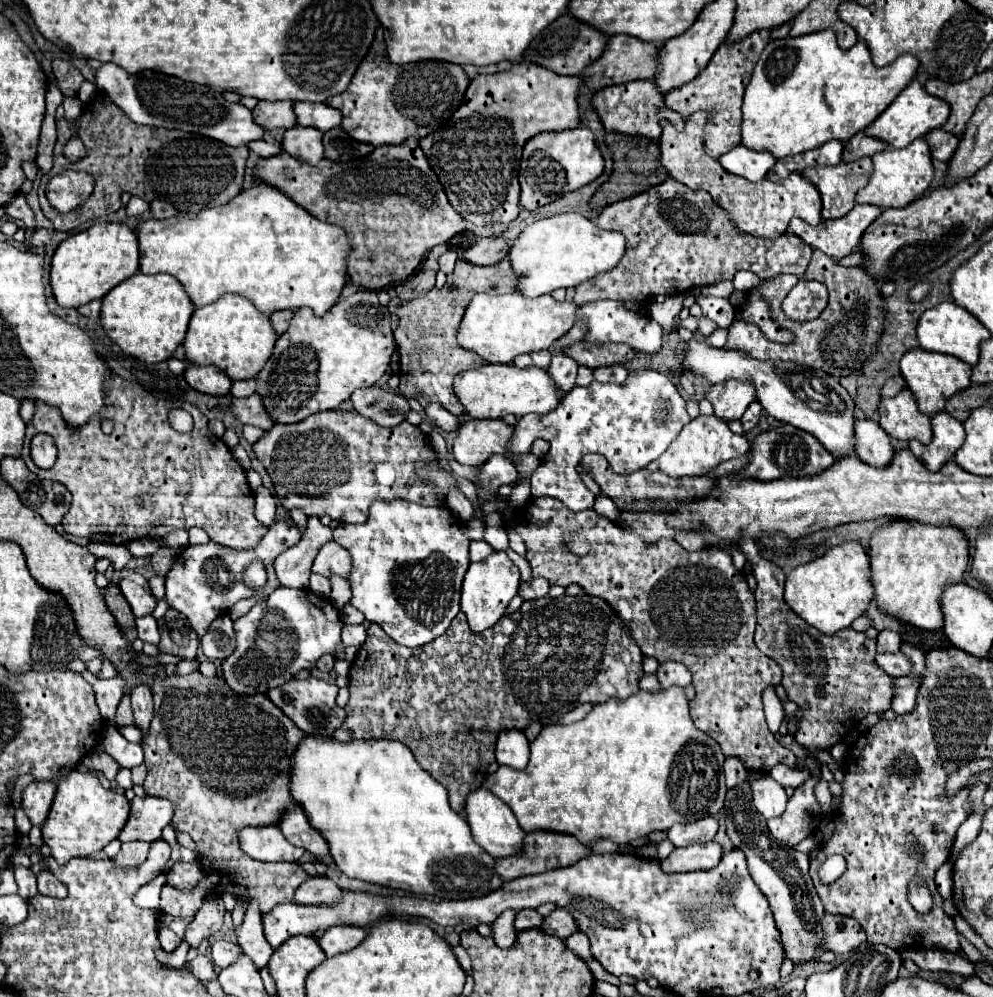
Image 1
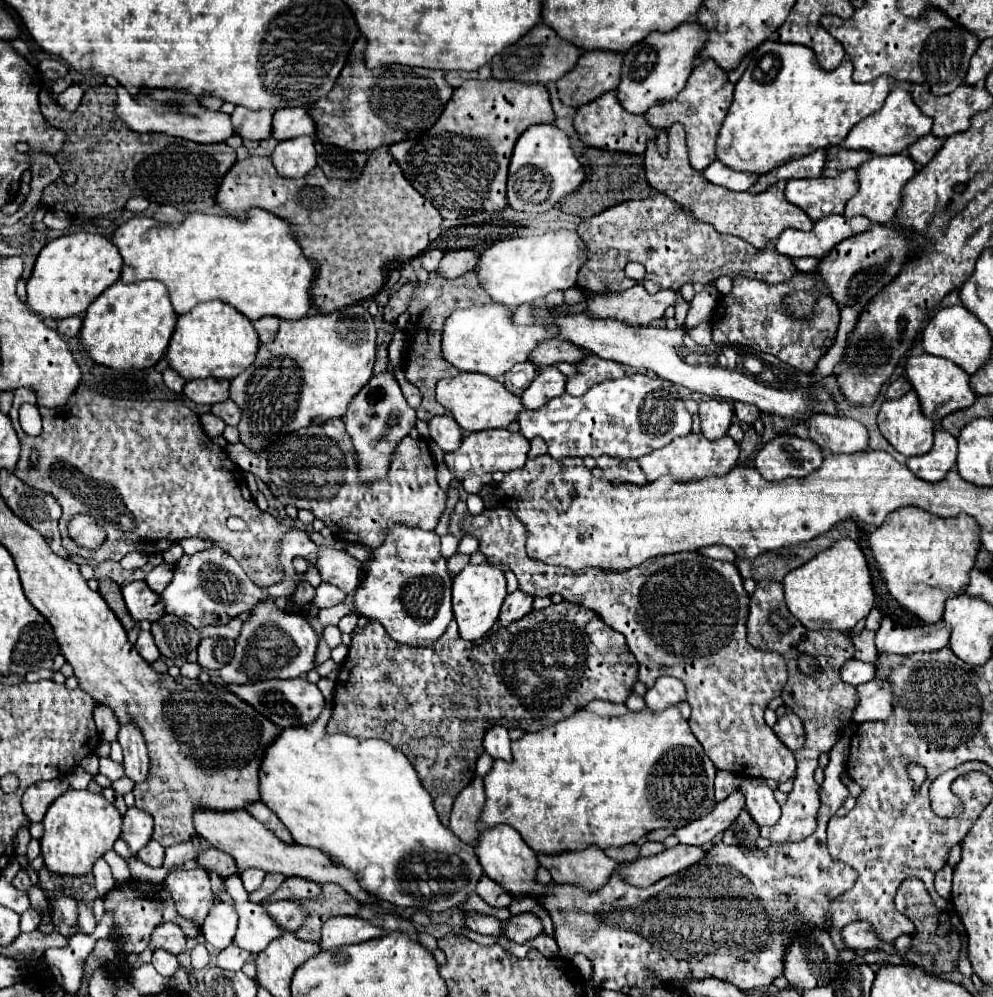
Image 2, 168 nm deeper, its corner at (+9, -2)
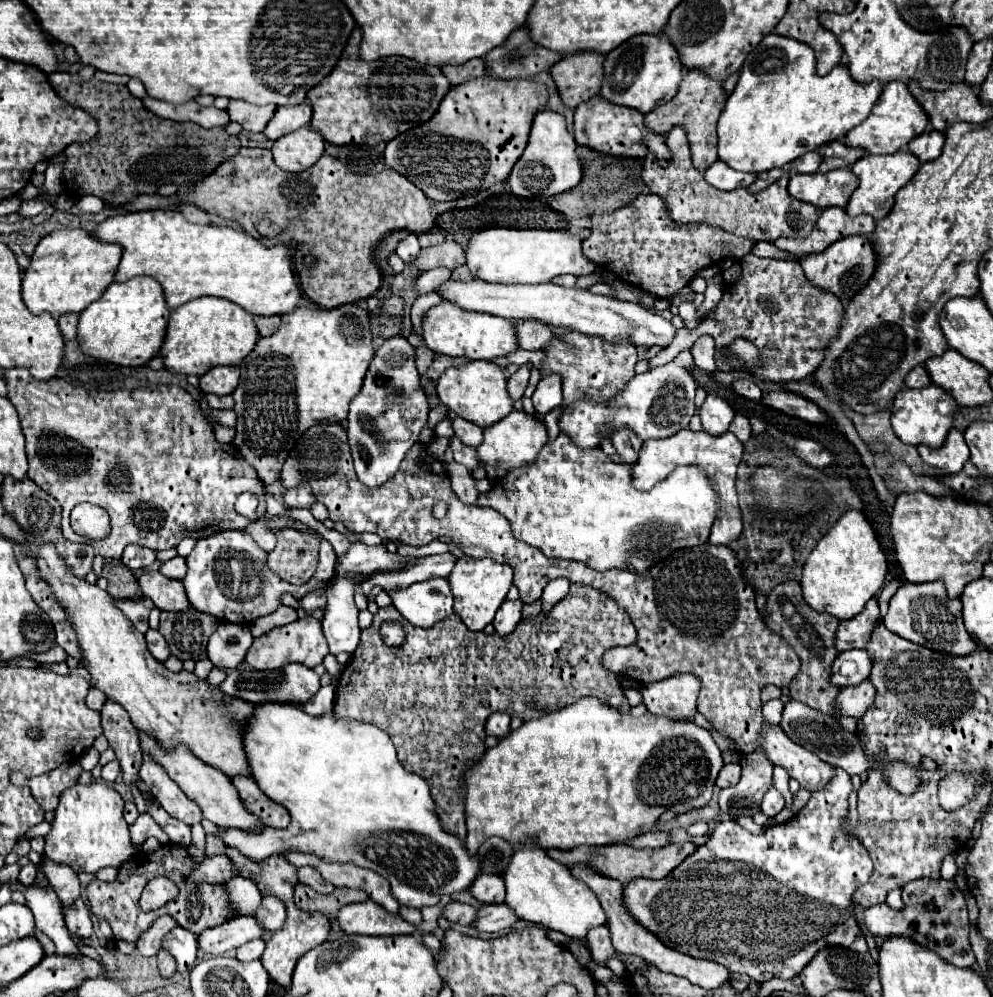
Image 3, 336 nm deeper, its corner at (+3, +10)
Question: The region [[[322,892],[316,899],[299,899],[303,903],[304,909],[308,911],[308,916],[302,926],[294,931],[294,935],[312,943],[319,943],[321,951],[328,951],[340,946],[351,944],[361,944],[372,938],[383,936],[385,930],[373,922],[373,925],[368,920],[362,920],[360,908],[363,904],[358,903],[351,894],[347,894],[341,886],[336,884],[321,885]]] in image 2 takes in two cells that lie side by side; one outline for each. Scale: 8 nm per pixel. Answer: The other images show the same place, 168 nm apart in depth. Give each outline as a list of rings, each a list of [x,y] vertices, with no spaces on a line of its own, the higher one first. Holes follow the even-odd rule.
[[[336,884],[321,885],[322,892],[316,899],[299,899],[308,916],[302,926],[294,931],[294,935],[312,943],[321,940],[322,925],[336,916],[360,916],[360,908],[363,904],[358,903],[351,894],[347,894],[341,886]]]
[[[336,916],[330,918],[322,925],[321,940],[319,945],[321,951],[328,951],[340,946],[361,944],[372,938],[383,936],[385,930],[373,922],[362,920],[360,916]]]

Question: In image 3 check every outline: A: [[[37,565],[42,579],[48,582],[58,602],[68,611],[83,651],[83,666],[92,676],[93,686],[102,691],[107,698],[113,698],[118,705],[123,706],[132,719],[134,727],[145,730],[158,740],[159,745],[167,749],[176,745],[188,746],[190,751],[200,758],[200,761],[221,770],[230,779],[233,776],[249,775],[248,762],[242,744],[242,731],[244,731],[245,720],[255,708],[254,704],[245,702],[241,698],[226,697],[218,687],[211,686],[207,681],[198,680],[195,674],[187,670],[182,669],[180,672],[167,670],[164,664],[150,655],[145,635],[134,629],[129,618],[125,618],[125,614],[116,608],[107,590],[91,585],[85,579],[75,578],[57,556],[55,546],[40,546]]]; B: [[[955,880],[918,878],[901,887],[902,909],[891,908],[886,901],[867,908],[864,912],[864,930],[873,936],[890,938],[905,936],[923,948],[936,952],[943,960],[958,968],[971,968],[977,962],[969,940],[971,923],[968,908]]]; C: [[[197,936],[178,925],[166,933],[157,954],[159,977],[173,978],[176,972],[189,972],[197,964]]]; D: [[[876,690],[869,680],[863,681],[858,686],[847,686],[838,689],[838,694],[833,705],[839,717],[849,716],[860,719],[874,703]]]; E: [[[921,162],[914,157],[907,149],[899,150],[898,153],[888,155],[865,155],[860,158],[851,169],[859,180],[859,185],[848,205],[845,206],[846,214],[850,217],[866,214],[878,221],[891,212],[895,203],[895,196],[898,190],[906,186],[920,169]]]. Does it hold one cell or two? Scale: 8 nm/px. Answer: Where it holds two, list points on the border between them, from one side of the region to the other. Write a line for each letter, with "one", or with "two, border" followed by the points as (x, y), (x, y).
A: one
B: one
C: two, border (160, 949), (163, 949), (173, 958), (177, 971)
D: one
E: one

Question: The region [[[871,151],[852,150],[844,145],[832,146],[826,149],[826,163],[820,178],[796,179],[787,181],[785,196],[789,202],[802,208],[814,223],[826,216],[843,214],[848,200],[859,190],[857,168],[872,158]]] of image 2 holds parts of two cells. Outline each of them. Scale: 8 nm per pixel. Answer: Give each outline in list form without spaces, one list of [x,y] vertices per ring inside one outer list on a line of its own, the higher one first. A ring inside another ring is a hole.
[[[844,145],[832,146],[826,149],[826,163],[823,176],[835,177],[844,170],[857,169],[872,158],[871,151],[852,150]]]
[[[848,169],[835,177],[791,178],[787,181],[785,196],[816,223],[826,216],[843,214],[848,200],[858,190],[857,169]]]

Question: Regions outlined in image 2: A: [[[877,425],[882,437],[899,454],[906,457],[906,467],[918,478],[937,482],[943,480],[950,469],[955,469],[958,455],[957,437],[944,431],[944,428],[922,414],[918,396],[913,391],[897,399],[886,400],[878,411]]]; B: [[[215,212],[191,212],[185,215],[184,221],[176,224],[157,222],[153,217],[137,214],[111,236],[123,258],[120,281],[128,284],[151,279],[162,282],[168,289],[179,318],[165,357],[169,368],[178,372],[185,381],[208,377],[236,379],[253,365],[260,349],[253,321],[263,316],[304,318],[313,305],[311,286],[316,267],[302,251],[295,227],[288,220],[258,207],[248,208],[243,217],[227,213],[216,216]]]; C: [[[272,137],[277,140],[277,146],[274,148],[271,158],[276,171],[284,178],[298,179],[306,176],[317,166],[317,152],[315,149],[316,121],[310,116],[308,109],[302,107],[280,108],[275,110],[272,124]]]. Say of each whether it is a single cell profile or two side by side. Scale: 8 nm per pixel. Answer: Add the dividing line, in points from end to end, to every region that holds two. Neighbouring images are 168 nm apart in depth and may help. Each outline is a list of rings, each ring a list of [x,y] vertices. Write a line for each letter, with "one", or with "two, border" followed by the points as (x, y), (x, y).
A: two, border (937, 425), (932, 434), (933, 443), (928, 451), (906, 457)
B: two, border (179, 315), (198, 303), (217, 298), (233, 305), (252, 321)
C: two, border (314, 137), (303, 134), (278, 141)

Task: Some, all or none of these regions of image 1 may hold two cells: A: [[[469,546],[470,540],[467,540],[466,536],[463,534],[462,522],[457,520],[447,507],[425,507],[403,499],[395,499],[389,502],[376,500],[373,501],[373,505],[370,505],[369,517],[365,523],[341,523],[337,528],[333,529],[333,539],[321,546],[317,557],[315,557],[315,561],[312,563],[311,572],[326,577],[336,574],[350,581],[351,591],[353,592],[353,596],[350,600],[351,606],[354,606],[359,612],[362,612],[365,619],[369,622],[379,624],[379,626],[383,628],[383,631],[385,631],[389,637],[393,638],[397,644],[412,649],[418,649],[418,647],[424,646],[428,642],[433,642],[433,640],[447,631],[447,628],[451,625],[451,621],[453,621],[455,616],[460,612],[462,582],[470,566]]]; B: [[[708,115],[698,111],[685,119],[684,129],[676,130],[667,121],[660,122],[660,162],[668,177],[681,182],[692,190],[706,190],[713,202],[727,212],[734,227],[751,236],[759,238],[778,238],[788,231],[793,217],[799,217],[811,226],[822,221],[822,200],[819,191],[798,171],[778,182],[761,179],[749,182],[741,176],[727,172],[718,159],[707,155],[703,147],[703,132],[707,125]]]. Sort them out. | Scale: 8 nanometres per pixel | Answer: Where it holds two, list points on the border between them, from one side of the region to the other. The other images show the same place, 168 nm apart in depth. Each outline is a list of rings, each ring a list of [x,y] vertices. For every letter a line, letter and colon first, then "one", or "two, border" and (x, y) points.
A: two, border (332, 539), (348, 551), (351, 558), (350, 580)
B: one

